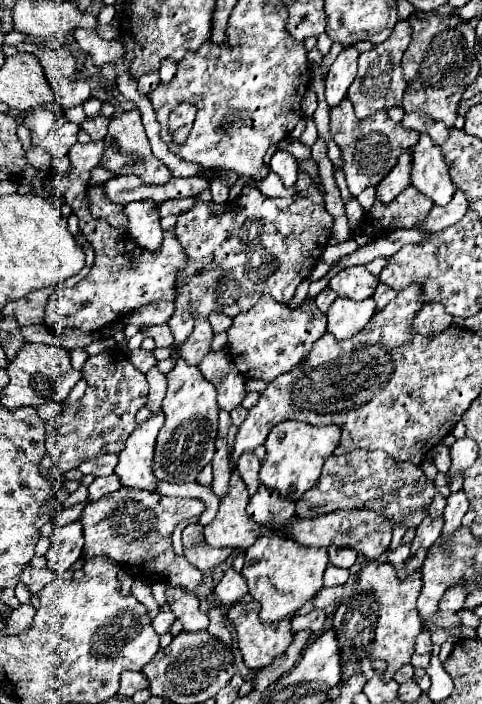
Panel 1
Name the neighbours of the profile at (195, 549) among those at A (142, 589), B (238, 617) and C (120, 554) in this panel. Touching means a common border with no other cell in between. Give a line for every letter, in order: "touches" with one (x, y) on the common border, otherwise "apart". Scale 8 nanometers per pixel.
A: apart
B: apart
C: touches (192, 564)

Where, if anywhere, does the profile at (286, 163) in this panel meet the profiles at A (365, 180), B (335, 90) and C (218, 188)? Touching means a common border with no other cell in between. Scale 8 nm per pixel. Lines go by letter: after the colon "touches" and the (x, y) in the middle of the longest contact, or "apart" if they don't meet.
A: apart
B: apart
C: apart

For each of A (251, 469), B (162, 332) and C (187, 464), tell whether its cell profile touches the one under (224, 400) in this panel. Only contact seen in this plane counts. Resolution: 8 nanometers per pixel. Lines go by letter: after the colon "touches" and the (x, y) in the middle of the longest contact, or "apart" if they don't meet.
A: apart
B: apart
C: touches (211, 384)

